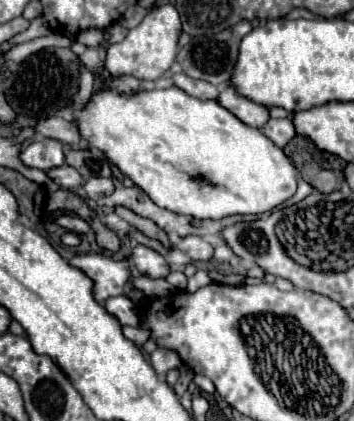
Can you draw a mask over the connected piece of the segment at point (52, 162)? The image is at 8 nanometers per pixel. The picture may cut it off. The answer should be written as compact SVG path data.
M39 138L21 152L21 160L23 160L23 164L27 164L31 168L49 170L49 168L63 166L65 154L63 154L63 146L59 140Z

